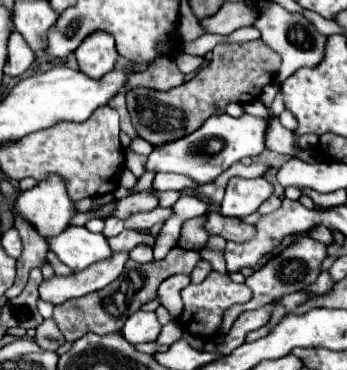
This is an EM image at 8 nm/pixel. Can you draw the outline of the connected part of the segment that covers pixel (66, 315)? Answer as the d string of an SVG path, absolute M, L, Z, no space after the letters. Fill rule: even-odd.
M173 247L167 253L167 257L161 259L161 261L151 261L151 263L141 265L141 263L129 259L125 263L123 275L119 279L109 283L101 291L95 291L95 293L77 297L77 299L69 299L67 303L57 305L55 311L53 311L53 319L59 325L59 329L61 329L61 333L65 335L67 341L77 341L81 335L85 335L89 331L93 331L97 335L107 335L107 333L121 331L125 319L129 315L133 315L133 311L139 311L143 303L157 297L157 287L161 285L163 279L167 279L173 273L187 273L189 275L199 259L201 259L199 251L181 249L181 247Z

